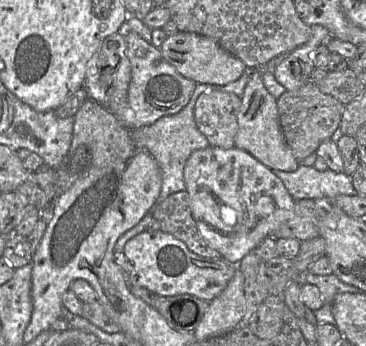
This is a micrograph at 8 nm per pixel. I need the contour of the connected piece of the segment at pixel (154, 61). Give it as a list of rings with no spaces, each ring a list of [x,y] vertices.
[[[123,31],[123,33],[131,64],[131,81],[128,89],[129,106],[123,108],[120,122],[131,130],[151,125],[163,116],[178,113],[189,103],[197,83],[182,76],[163,58],[159,48],[136,32]]]

